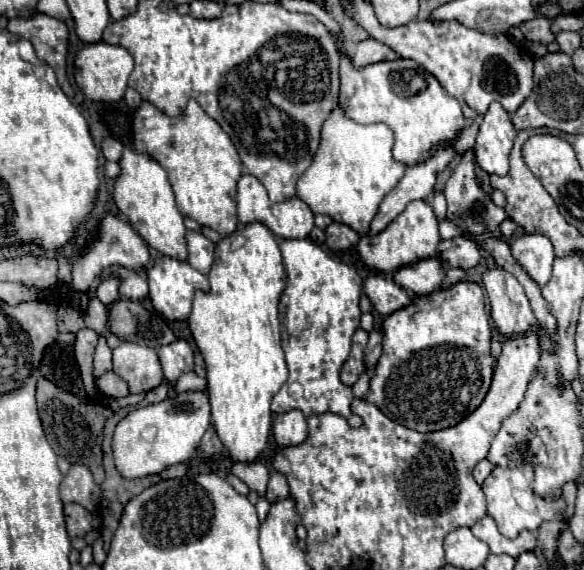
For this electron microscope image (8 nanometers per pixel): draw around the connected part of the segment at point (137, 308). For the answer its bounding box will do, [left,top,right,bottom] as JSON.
[110,300,176,346]

